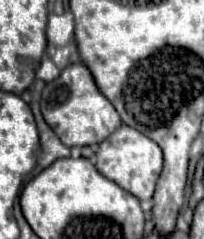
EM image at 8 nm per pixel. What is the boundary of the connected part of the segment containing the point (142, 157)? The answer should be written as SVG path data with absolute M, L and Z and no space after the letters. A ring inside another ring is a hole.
M121 124L107 140L103 140L99 144L99 148L95 152L95 168L105 178L113 180L115 184L119 184L123 190L131 192L139 200L149 200L155 192L155 184L157 184L157 178L163 168L163 152L157 146L157 142L153 142L139 130L135 130L127 124Z

